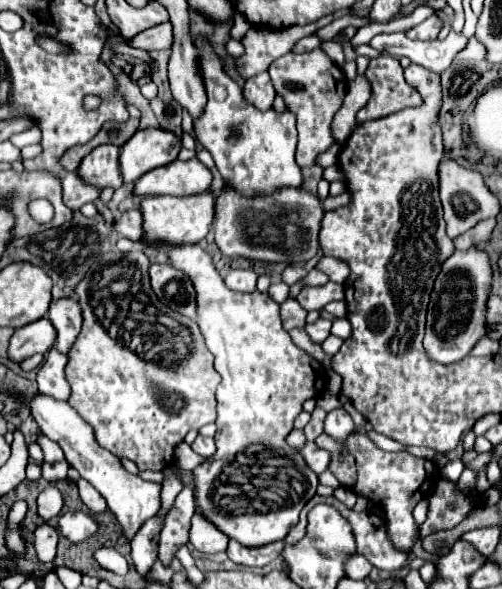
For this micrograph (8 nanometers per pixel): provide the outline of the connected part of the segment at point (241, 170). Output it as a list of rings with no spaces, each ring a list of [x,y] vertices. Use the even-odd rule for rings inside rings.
[[[197,39],[197,47],[201,53],[201,75],[207,89],[207,105],[203,115],[193,121],[193,129],[197,141],[213,155],[225,183],[245,197],[253,197],[255,193],[271,195],[283,187],[301,187],[303,177],[295,161],[295,117],[289,111],[277,115],[273,109],[261,113],[251,107],[243,99],[241,87],[221,71],[221,61],[205,39]]]

